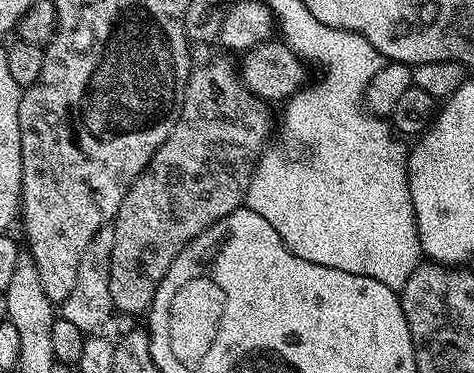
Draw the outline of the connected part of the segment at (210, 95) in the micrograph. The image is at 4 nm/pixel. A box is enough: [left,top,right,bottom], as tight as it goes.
[110,61,274,314]

